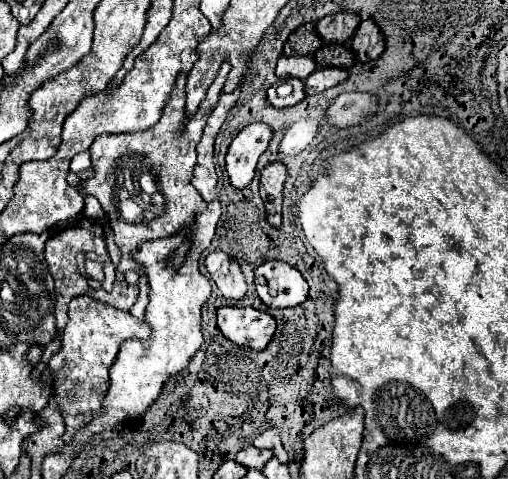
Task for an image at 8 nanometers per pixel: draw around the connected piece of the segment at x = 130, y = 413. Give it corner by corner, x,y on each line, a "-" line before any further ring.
237,91
235,93
223,93
219,97
217,107
211,111
207,125
203,129
203,137
197,145
197,165
193,171
191,185
199,191
199,195
207,201
207,211
195,217
193,225
193,247
185,257
185,263
181,269
173,269
169,263
169,255
181,245
183,237
175,235
169,239
159,239
159,241
147,241
135,255
139,263
147,267
147,281
151,287
149,295
149,305
145,311
145,319
151,323
151,337
149,341
125,341
119,349
119,355
115,363
111,365
109,377
111,377
111,387
103,399
103,415
99,417
101,429
113,429
123,421
133,421
139,419
161,395
163,385
169,381
169,377
179,375
193,353
203,345
203,335
201,335
201,307
211,295
211,285
205,279
205,275
199,273
199,257
201,253
209,247
219,215
221,215
221,205
215,195
215,185
217,185
217,173
213,165
213,143
219,133
221,123
225,121
227,113
237,103

